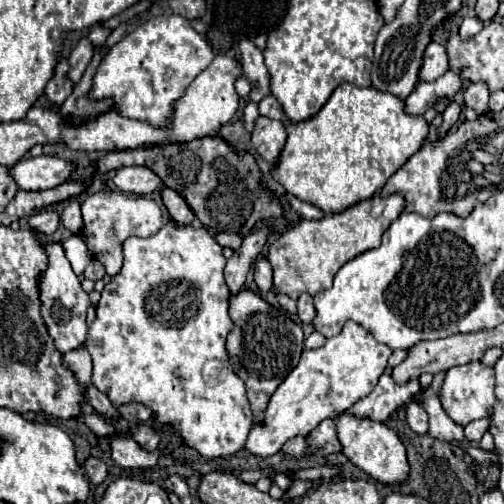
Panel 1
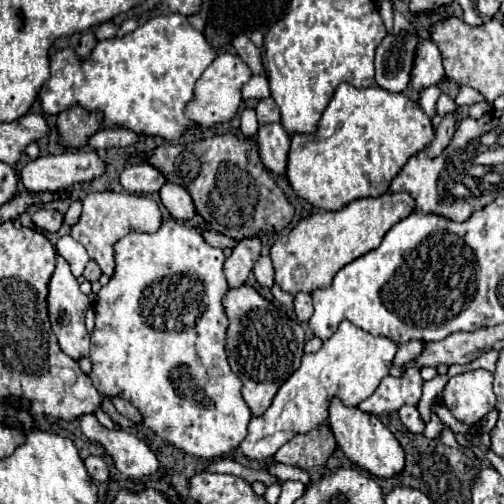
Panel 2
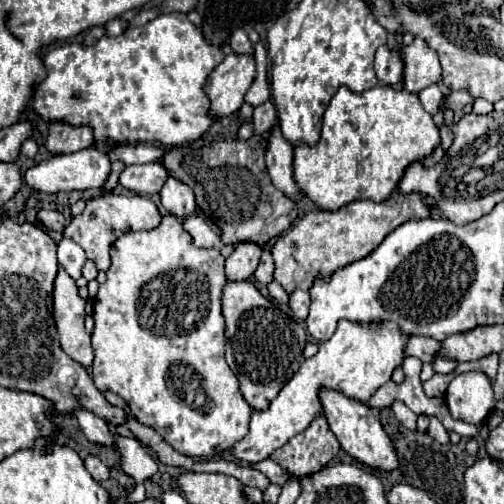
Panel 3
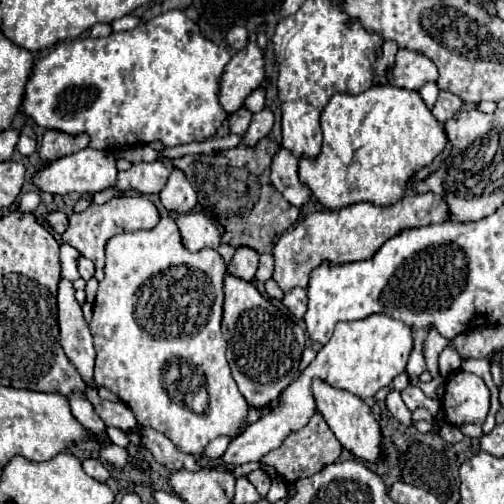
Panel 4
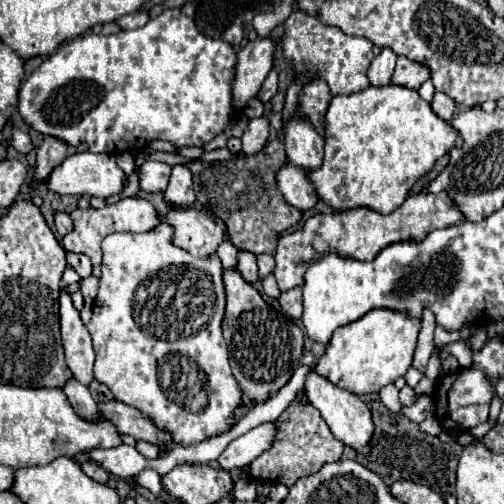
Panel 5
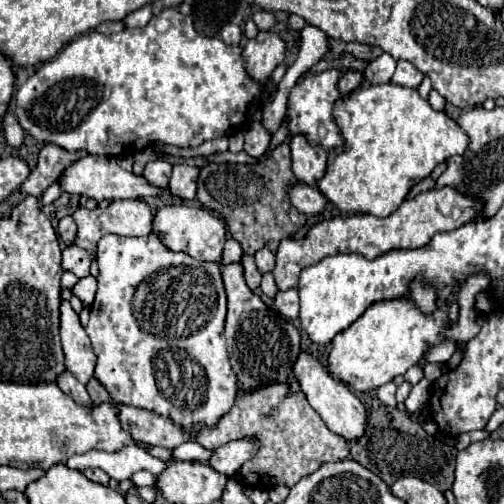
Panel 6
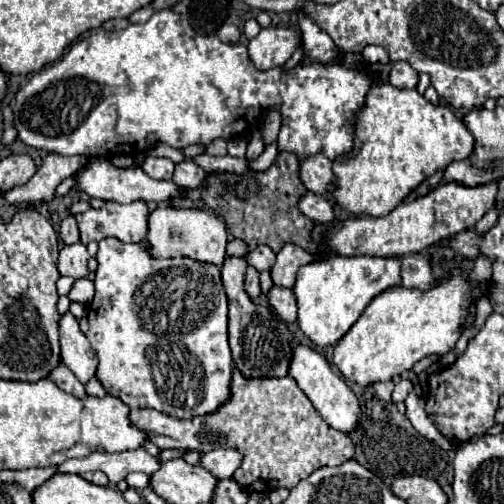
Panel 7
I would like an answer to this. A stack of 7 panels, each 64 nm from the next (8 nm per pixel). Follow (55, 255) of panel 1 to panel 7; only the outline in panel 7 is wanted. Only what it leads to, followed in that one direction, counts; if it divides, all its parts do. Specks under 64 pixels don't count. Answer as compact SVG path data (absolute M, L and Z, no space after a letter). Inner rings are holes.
M66 312L60 318L60 346L62 346L62 362L74 372L74 376L86 384L98 366L98 356L92 350L90 342L78 328L78 320Z

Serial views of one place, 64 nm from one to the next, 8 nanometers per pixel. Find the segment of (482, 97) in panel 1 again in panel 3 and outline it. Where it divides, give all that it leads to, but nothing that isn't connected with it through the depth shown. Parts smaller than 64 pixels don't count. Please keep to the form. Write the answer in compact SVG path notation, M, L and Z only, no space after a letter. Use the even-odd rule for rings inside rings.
M464 90L452 92L452 94L448 96L448 106L450 106L454 112L460 112L466 104L472 104L472 102L474 102L474 98L468 96L468 92L464 92Z

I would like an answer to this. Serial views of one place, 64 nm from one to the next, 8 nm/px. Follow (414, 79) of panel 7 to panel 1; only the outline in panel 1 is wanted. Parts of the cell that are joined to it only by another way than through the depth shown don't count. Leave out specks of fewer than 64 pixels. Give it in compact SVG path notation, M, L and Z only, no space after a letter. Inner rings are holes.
M432 42L424 54L424 66L420 70L420 80L432 82L440 78L444 72L448 72L448 52L444 44Z

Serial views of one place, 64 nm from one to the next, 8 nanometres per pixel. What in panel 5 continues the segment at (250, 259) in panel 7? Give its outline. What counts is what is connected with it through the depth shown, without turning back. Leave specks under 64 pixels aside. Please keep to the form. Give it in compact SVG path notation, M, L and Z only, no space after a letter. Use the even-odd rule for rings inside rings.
M260 254L258 256L258 278L266 278L274 270L274 258L270 254Z

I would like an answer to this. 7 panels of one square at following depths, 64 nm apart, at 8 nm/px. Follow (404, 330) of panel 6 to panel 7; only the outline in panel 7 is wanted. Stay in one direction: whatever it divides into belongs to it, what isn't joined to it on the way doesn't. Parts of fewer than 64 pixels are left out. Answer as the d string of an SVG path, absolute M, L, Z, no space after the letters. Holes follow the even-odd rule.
M458 270L426 292L402 286L382 292L366 306L358 322L334 346L334 366L338 366L344 380L358 386L370 386L392 380L392 376L410 370L428 354L450 352L462 334L460 324L464 322L470 304L468 292L470 282Z

